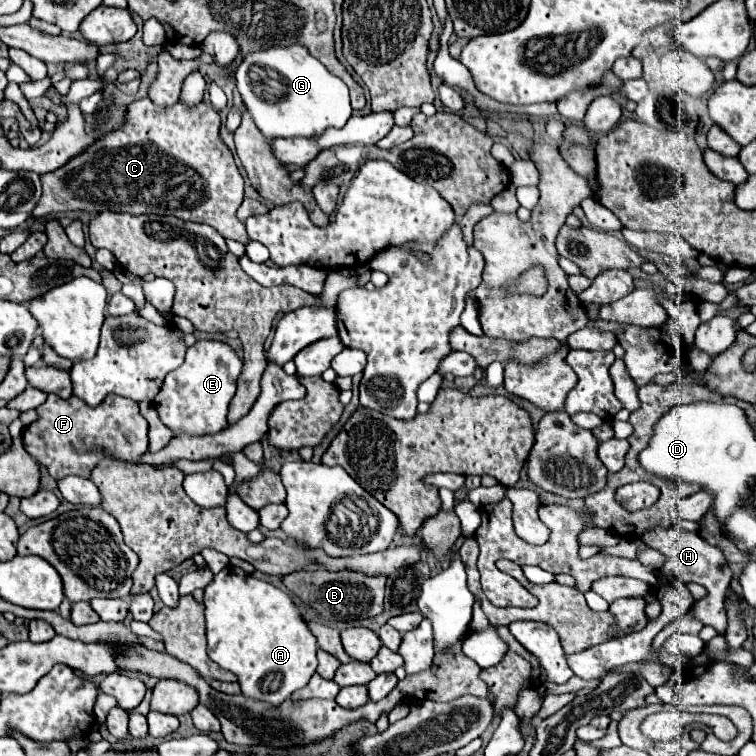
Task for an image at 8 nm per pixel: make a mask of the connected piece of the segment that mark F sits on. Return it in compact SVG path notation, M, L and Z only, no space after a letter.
M49 394L47 402L43 402L37 412L39 420L27 426L23 432L25 448L39 464L49 470L55 480L61 480L69 474L89 478L93 466L101 460L101 454L115 456L119 460L137 460L149 448L147 420L139 414L139 404L123 396L111 394L99 406L91 408L77 396L63 400L55 394Z

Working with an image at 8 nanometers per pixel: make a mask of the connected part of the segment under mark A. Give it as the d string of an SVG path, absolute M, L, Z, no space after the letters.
M227 566L205 588L207 654L239 678L243 696L279 706L295 690L307 686L317 670L317 640L301 618L291 596L241 568Z

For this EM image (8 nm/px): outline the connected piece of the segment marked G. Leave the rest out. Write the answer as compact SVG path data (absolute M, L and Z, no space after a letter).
M289 44L289 46L273 46L267 50L257 50L253 54L247 54L241 66L237 68L237 90L257 124L257 128L267 138L311 138L321 136L327 128L341 128L351 118L351 104L349 104L349 88L347 84L333 76L317 58L309 54L309 50L301 44Z

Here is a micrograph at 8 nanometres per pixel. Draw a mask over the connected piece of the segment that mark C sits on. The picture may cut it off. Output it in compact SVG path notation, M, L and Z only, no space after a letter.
M149 98L135 100L129 106L129 118L125 128L103 134L83 154L75 156L63 168L43 174L43 196L33 210L33 218L41 218L55 212L87 210L87 212L131 212L131 214L161 214L175 216L191 222L207 222L225 238L241 244L249 242L245 224L237 218L237 208L243 202L243 178L235 166L233 154L219 136L221 116L213 106L197 104L187 106L177 102L173 106L157 106Z

